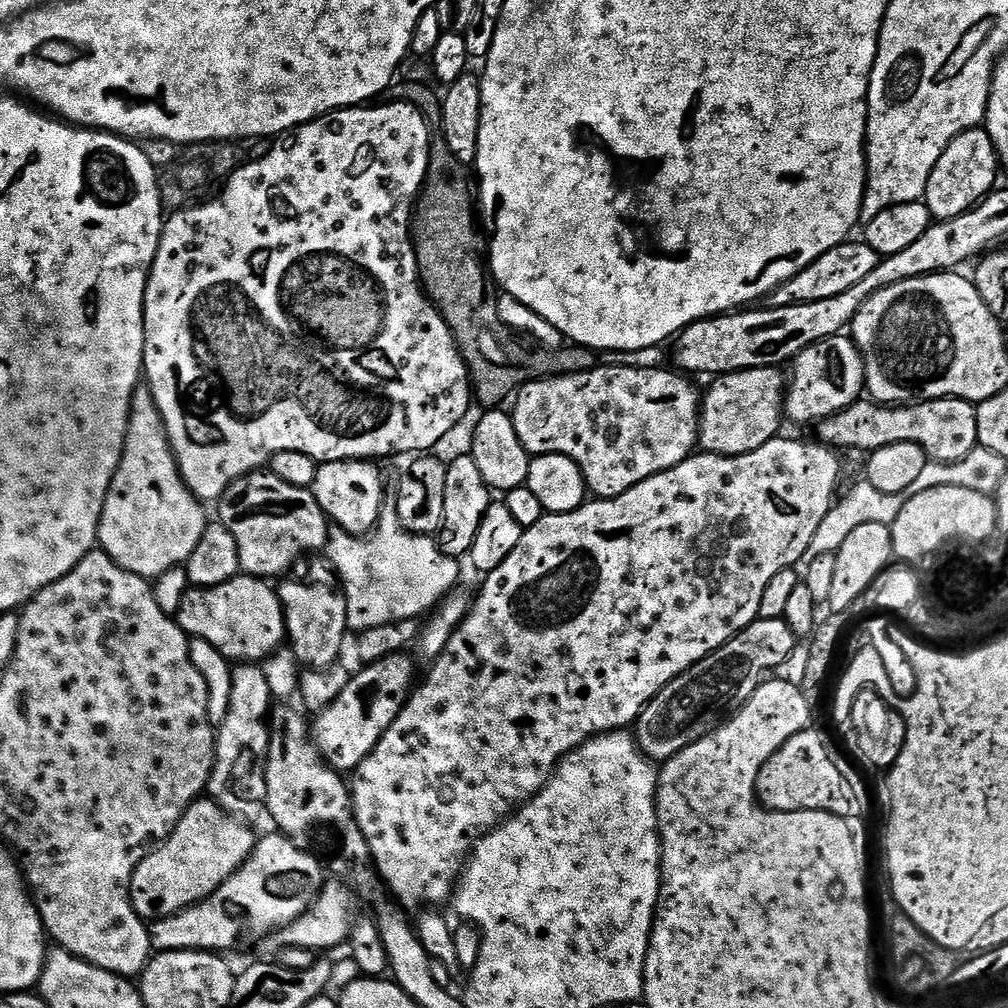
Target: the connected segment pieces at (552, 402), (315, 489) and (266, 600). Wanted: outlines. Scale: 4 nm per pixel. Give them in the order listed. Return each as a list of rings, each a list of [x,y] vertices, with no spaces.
[[[597,366],[590,372],[574,374],[573,376],[553,376],[546,380],[531,380],[530,383],[525,384],[523,388],[515,393],[514,401],[516,400],[516,405],[510,408],[514,430],[518,430],[518,438],[522,442],[522,446],[528,451],[529,457],[545,456],[546,454],[569,456],[582,470],[584,481],[587,482],[589,493],[593,497],[601,500],[609,500],[618,494],[626,494],[626,490],[638,486],[638,482],[642,482],[646,478],[656,476],[659,472],[665,472],[681,464],[683,460],[693,455],[694,449],[698,444],[698,437],[700,435],[700,410],[702,407],[701,393],[699,391],[696,393],[696,388],[688,381],[691,379],[687,375],[677,374],[675,371],[672,371],[673,373],[666,371],[663,367],[608,368]]]
[[[325,460],[314,474],[310,491],[316,499],[316,507],[324,511],[329,521],[342,526],[349,536],[365,537],[380,522],[380,513],[386,504],[384,480],[374,465],[366,460]]]
[[[238,574],[213,588],[190,588],[174,613],[177,625],[192,640],[205,640],[230,662],[263,662],[285,643],[284,607],[267,579]]]

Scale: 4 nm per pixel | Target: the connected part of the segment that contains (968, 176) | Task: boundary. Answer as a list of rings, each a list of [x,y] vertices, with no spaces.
[[[972,128],[956,136],[935,163],[927,180],[924,203],[933,219],[946,221],[969,212],[977,202],[984,200],[993,191],[996,172],[999,173],[999,170],[999,156],[987,129]]]

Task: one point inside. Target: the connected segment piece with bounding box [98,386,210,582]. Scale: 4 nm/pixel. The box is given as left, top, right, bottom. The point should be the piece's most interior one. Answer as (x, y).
(151, 521)

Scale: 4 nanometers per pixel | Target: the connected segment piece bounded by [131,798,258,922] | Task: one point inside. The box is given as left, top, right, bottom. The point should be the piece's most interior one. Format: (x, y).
(208, 845)

